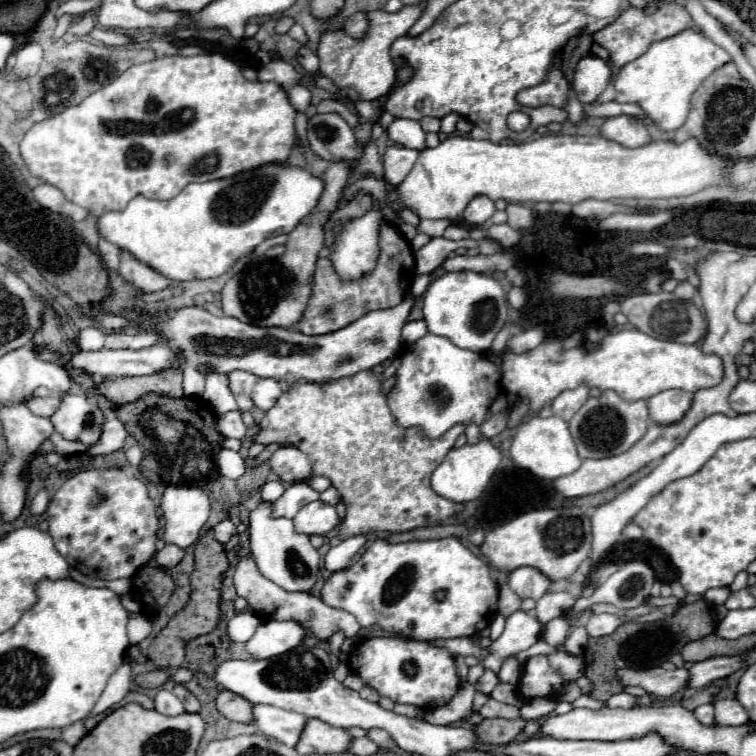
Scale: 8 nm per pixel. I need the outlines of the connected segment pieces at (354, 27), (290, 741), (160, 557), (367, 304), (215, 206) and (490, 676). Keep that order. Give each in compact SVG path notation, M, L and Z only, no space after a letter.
M356 13L356 15L348 17L348 19L346 19L346 23L344 23L344 29L346 29L346 33L354 35L356 39L360 39L360 37L366 33L366 29L368 29L366 13Z
M254 705L254 719L260 733L274 737L288 747L294 747L298 743L302 729L308 721L308 717L300 713L292 713L270 705Z
M166 545L162 551L156 553L156 563L160 567L166 567L166 569L172 569L176 567L184 557L184 551L180 547L174 547L174 545Z
M382 223L378 245L380 245L380 255L378 255L374 271L354 281L342 281L338 273L334 271L330 259L318 259L308 307L302 319L294 325L294 329L298 329L304 335L326 335L354 323L368 311L388 309L388 307L398 305L410 291L410 285L416 277L414 253L410 249L410 243L404 239L404 235L390 223Z
M286 161L266 163L252 171L242 171L226 179L190 183L180 191L178 197L170 201L154 201L138 195L128 203L124 211L110 211L98 217L98 231L110 243L130 251L136 259L142 259L146 265L154 267L168 279L210 279L228 273L240 257L252 253L254 247L262 241L276 237L278 233L290 233L306 215L312 213L322 195L322 189L322 179L304 167L296 167Z
M486 669L484 675L480 677L480 681L476 683L476 689L482 691L482 693L486 693L486 695L490 695L492 689L494 689L496 685L498 685L498 677L496 677L496 673L490 671L490 669Z

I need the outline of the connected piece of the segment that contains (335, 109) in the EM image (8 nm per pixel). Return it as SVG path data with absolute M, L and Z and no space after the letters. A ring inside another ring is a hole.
M324 99L324 101L318 103L316 109L318 109L318 113L338 113L338 115L342 115L342 119L346 119L346 123L348 123L352 129L360 123L358 115L354 115L340 99Z

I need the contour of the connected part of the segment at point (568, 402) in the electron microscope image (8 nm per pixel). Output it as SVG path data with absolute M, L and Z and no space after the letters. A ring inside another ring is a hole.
M582 383L582 387L562 391L562 395L558 395L552 403L552 413L570 421L572 415L578 411L578 407L582 407L582 403L586 403L588 397L590 397L590 387L586 387L584 383Z

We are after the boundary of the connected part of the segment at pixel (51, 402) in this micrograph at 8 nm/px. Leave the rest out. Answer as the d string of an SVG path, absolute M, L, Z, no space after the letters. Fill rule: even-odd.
M30 397L28 401L26 401L26 405L30 407L30 411L34 413L34 415L38 415L38 417L52 417L54 415L54 411L58 409L58 405L60 405L60 399L58 397Z

